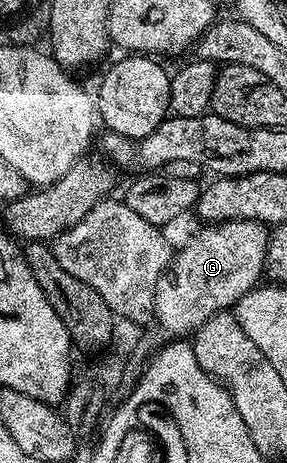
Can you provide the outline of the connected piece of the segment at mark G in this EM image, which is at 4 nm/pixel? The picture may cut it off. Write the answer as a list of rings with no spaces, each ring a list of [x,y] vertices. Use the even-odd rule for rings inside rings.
[[[223,221],[209,223],[201,228],[205,229],[199,230],[181,250],[176,250],[171,267],[155,283],[153,317],[169,339],[184,338],[181,337],[184,333],[192,334],[207,318],[232,310],[243,295],[258,288],[260,281],[257,280],[265,273],[270,230],[260,221]]]

